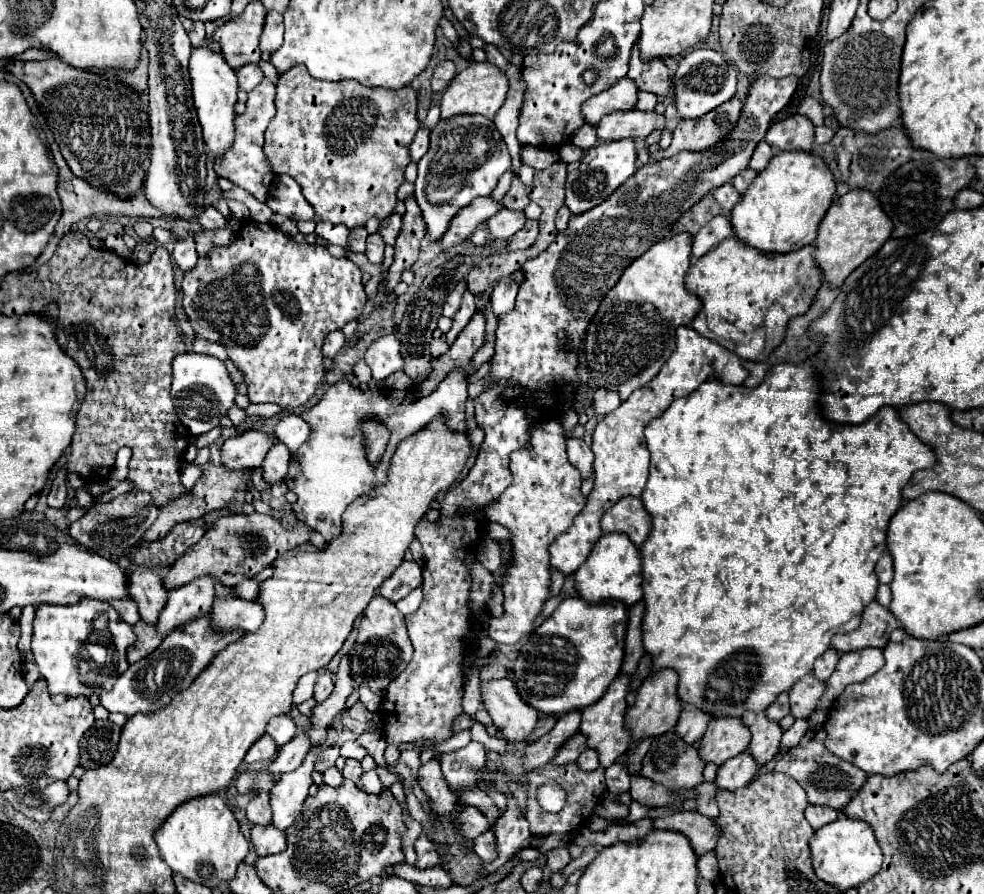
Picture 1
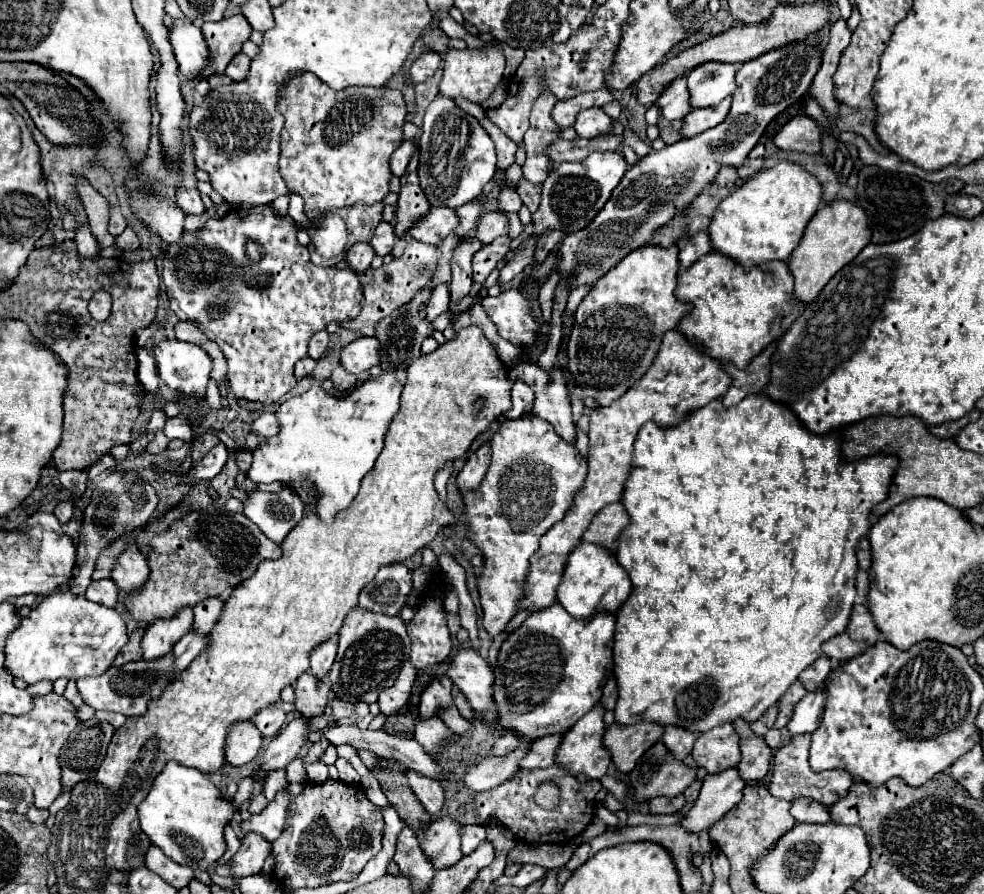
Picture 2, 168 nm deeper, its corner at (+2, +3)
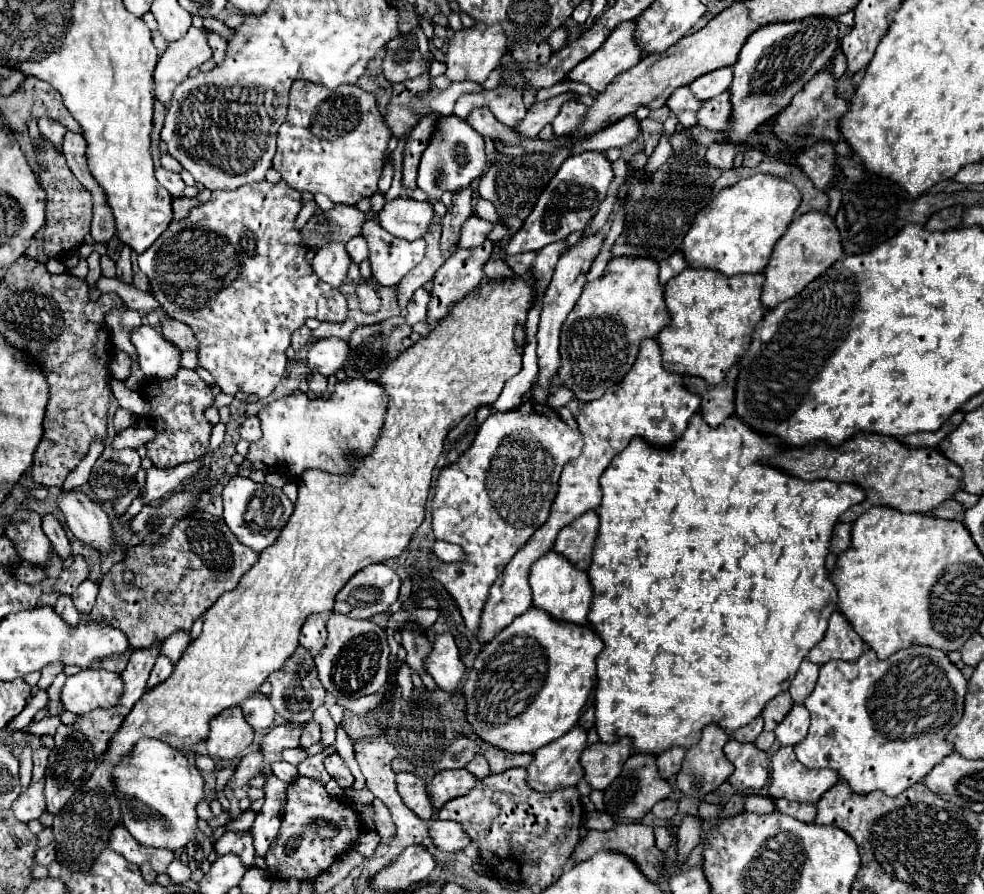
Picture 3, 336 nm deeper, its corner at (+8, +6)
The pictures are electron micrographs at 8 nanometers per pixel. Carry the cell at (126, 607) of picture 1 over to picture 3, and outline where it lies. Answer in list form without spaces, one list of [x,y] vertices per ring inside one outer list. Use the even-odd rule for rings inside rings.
[[[91,579],[83,581],[83,583],[77,587],[75,595],[73,595],[75,607],[77,607],[81,613],[89,613],[91,607],[93,607],[93,603],[95,603],[95,599],[97,599],[97,591],[99,591],[99,585],[97,585],[95,581],[91,581]]]

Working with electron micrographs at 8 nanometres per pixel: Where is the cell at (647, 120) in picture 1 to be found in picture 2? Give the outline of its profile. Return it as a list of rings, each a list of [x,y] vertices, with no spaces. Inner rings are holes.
[[[587,108],[577,114],[573,128],[579,138],[597,138],[603,134],[611,134],[613,122],[601,108]]]

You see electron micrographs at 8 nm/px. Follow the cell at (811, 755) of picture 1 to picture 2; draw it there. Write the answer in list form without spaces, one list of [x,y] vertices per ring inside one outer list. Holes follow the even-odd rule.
[[[805,734],[803,738],[793,738],[789,744],[781,746],[775,752],[769,792],[777,798],[783,798],[783,800],[795,800],[799,796],[805,796],[805,798],[811,798],[811,800],[829,808],[839,798],[843,798],[843,794],[847,794],[849,786],[853,784],[853,778],[845,770],[825,770],[819,774],[809,770],[811,768],[809,766],[809,744],[811,744],[811,734]]]

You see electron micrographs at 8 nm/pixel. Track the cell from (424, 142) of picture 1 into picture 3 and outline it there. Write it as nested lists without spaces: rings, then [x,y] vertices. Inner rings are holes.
[[[389,155],[387,157],[387,163],[385,163],[385,169],[383,169],[383,173],[381,173],[381,179],[379,179],[379,191],[385,195],[387,191],[389,191],[389,187],[391,187],[391,181],[393,181],[393,157]]]

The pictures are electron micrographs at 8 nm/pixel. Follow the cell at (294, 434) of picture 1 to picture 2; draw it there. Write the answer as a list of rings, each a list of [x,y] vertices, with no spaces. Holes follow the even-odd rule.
[[[265,412],[261,414],[257,420],[253,420],[251,424],[251,432],[255,436],[263,436],[263,438],[271,438],[277,432],[277,422],[275,422],[275,414],[273,412]]]

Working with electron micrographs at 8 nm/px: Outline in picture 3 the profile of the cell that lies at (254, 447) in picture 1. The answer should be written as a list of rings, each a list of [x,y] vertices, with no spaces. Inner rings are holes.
[[[203,459],[189,461],[171,469],[149,469],[145,481],[145,503],[161,499],[177,489],[183,479],[195,477],[203,467]]]

